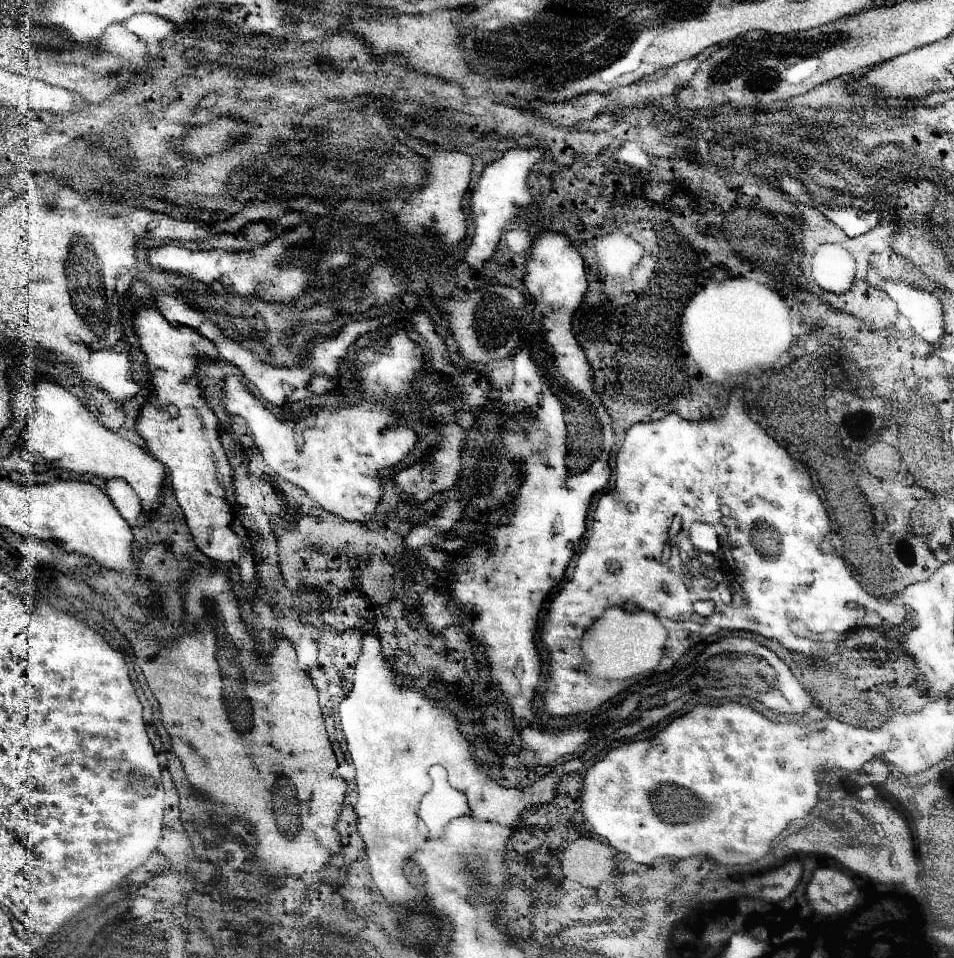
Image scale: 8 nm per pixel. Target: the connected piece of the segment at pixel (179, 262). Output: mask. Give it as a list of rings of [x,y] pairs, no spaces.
[[[162,246],[148,250],[148,262],[158,270],[172,270],[182,278],[202,282],[208,288],[222,292],[224,286],[220,280],[218,252],[206,250],[186,250],[178,246]]]

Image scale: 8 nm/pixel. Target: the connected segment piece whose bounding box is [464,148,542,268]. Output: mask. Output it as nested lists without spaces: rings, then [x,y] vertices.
[[[512,148],[506,152],[500,160],[488,164],[480,176],[480,182],[476,186],[476,192],[472,192],[472,212],[476,218],[476,232],[472,238],[472,244],[466,250],[464,262],[468,262],[472,268],[482,268],[486,260],[492,258],[498,242],[502,228],[508,226],[510,222],[516,220],[518,206],[528,206],[532,204],[532,196],[528,192],[528,174],[530,168],[542,158],[540,148]]]

